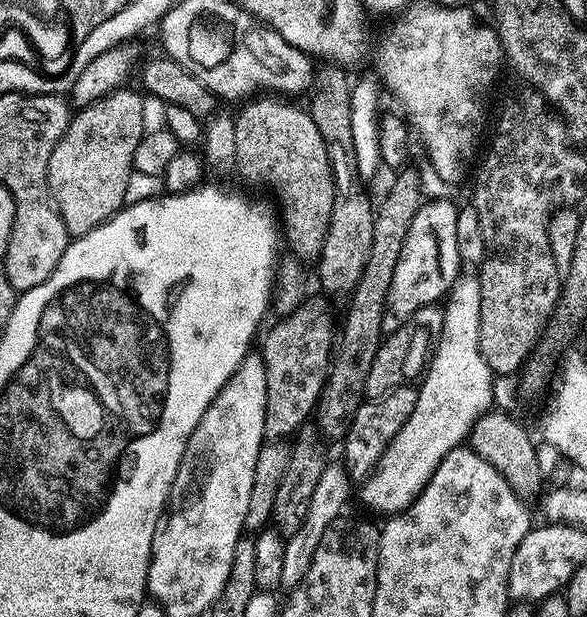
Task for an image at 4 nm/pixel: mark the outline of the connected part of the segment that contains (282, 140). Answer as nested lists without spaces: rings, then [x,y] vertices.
[[[265,95],[269,97],[252,96],[250,99],[242,102],[243,110],[240,113],[234,114],[235,119],[235,138],[237,139],[237,147],[235,148],[235,161],[239,169],[243,173],[248,173],[255,181],[268,181],[273,188],[279,192],[280,197],[283,199],[283,213],[285,215],[285,241],[291,244],[291,249],[295,252],[294,256],[299,259],[306,259],[305,257],[318,258],[321,247],[325,243],[325,235],[329,227],[329,215],[333,213],[333,199],[335,198],[335,184],[331,178],[331,168],[329,167],[329,155],[325,151],[325,139],[321,139],[321,131],[317,131],[317,123],[313,123],[310,112],[306,108],[303,109],[299,105],[294,105],[294,100],[284,99],[279,95]]]

